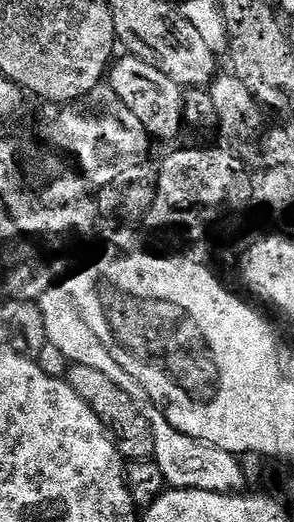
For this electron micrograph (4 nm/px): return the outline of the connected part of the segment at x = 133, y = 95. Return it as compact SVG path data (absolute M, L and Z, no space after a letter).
M123 54L110 65L109 84L115 91L115 96L122 107L127 108L141 122L148 137L159 140L175 140L179 131L184 131L185 121L183 118L183 93L184 89L173 82L168 75L163 74L154 66L149 66L141 58Z

